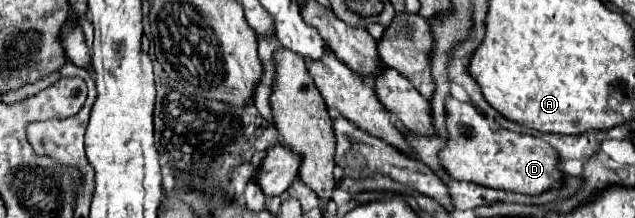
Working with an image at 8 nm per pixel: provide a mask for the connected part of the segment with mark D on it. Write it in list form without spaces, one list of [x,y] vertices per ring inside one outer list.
[[[455,97],[445,99],[445,111],[449,139],[439,151],[439,161],[453,179],[531,195],[559,187],[563,173],[557,169],[559,155],[551,145],[527,133],[515,133],[501,127],[493,131],[491,121],[485,115],[479,115],[473,105],[457,101]]]

